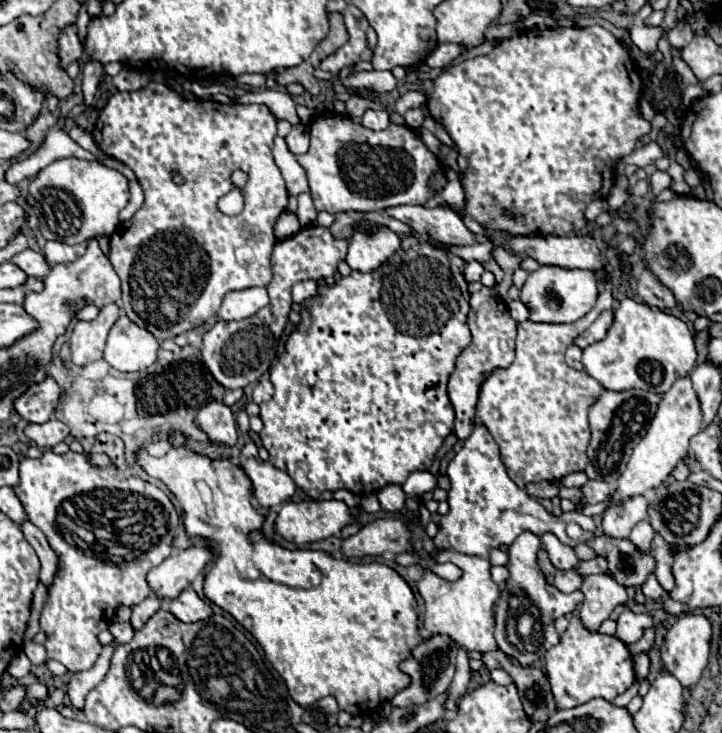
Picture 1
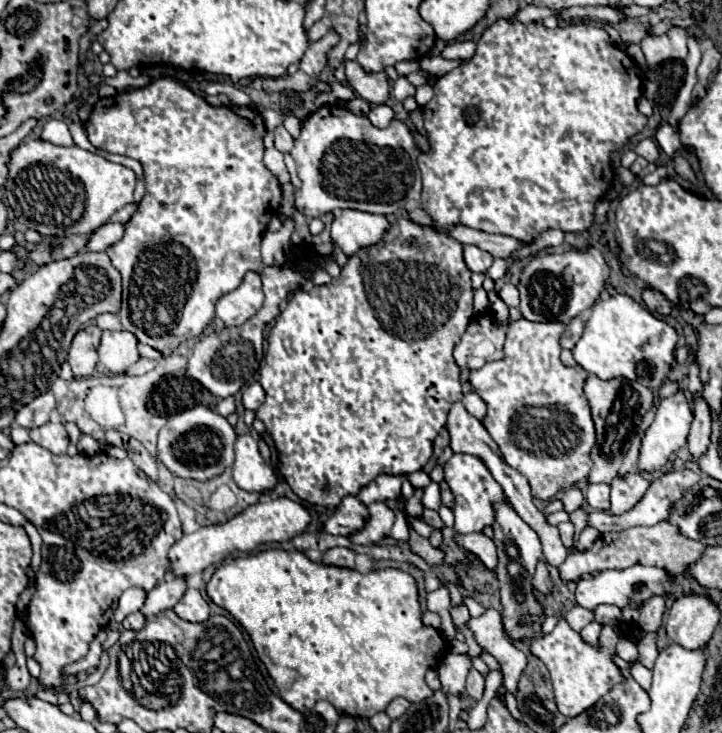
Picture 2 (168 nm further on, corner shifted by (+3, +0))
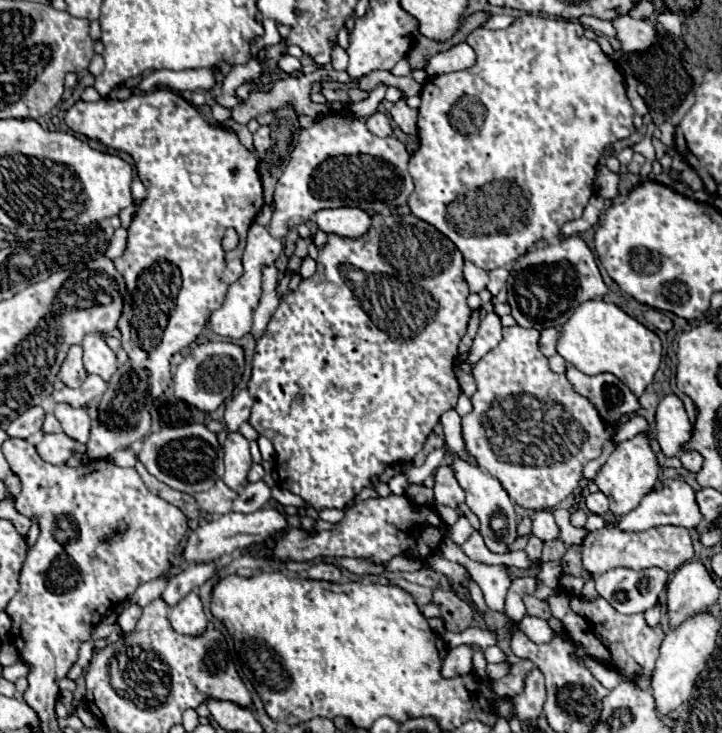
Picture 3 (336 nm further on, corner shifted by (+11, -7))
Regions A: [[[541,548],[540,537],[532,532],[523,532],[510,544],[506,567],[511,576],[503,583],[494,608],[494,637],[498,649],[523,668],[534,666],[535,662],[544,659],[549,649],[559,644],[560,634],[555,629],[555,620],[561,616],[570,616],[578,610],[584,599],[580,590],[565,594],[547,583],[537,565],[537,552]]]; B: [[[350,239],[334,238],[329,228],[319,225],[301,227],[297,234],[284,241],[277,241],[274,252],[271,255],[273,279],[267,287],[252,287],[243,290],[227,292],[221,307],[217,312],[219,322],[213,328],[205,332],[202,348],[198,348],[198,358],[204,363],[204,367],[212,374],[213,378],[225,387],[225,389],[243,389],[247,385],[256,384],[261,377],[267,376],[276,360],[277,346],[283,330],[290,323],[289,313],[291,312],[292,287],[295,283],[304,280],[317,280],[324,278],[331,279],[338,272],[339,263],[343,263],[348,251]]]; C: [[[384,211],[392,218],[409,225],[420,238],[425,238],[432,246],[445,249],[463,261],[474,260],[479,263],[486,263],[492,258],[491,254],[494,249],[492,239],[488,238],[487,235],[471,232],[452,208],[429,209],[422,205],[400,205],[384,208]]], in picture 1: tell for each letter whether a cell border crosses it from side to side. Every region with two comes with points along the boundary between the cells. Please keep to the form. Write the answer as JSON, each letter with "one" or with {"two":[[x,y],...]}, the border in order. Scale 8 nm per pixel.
{"A":"one","B":{"two":[[266,287],[269,302],[264,306],[242,319],[219,320]]},"C":{"two":[[424,237],[430,235],[440,241],[456,245],[467,245],[485,241],[489,238]]}}

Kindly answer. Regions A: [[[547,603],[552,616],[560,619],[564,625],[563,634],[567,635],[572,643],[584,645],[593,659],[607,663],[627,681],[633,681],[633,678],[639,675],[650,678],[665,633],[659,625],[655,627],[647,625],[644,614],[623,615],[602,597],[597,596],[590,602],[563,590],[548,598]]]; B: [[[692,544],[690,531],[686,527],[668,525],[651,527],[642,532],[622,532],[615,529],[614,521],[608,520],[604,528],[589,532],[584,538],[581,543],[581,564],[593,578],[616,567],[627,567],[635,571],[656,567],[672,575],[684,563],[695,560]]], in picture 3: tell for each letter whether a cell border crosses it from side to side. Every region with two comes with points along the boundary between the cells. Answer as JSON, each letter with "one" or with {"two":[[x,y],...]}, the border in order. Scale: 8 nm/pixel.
{"A":"one","B":"one"}

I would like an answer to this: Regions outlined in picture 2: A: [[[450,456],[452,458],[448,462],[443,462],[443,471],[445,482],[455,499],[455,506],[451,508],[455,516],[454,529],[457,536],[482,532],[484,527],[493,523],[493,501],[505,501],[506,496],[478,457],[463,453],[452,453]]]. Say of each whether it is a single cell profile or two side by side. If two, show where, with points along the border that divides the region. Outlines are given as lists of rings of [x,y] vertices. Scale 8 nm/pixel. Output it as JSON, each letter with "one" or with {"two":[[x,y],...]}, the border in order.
{"A":"one"}

